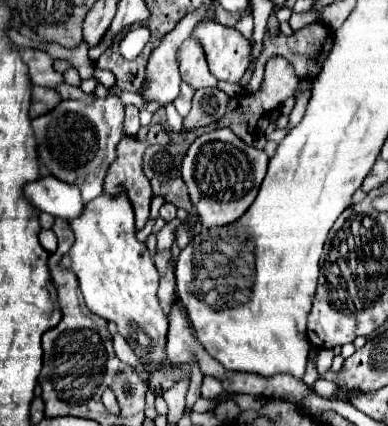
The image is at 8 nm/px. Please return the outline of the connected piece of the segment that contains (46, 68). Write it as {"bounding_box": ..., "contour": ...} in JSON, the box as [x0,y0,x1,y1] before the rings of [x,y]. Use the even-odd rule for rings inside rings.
{"bounding_box":[21,48,63,88],"contour":[[[21,48],[21,54],[23,54],[23,62],[29,66],[33,84],[55,88],[59,86],[59,82],[63,82],[63,74],[53,68],[53,58],[47,52]]]}

